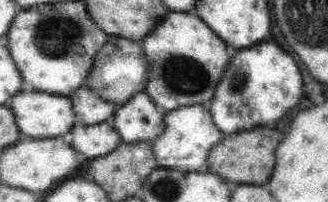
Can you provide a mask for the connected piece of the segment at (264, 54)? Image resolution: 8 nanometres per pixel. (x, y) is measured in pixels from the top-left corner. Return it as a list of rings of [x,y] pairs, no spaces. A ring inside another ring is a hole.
[[[262,42],[256,46],[240,48],[234,54],[230,52],[229,58],[212,98],[206,105],[212,123],[220,132],[236,134],[266,122],[274,122],[302,98],[302,78],[298,66],[294,58],[284,54],[276,44]]]

